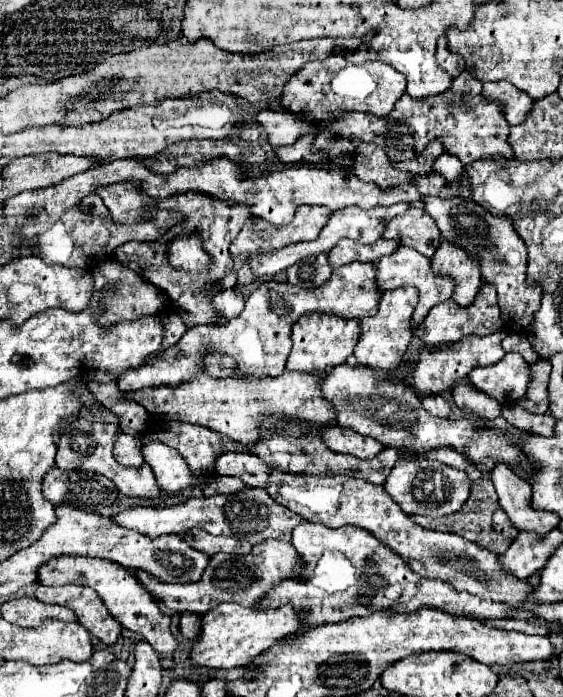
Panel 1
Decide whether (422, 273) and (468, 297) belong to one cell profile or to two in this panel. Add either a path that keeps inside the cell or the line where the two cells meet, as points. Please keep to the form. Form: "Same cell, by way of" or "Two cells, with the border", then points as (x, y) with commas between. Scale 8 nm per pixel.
Two cells, with the border (431, 259), (431, 267), (434, 272), (454, 278), (456, 289), (451, 299)

